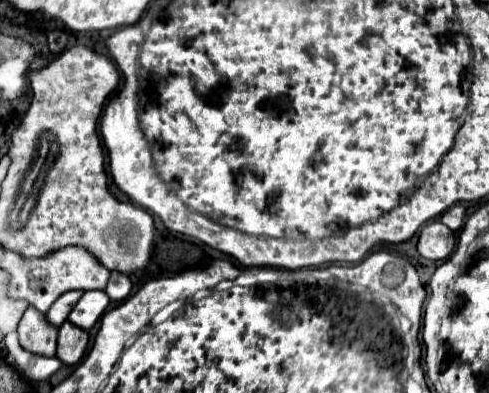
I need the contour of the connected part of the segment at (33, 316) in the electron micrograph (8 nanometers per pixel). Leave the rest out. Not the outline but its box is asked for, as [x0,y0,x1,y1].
[17,307,57,357]

